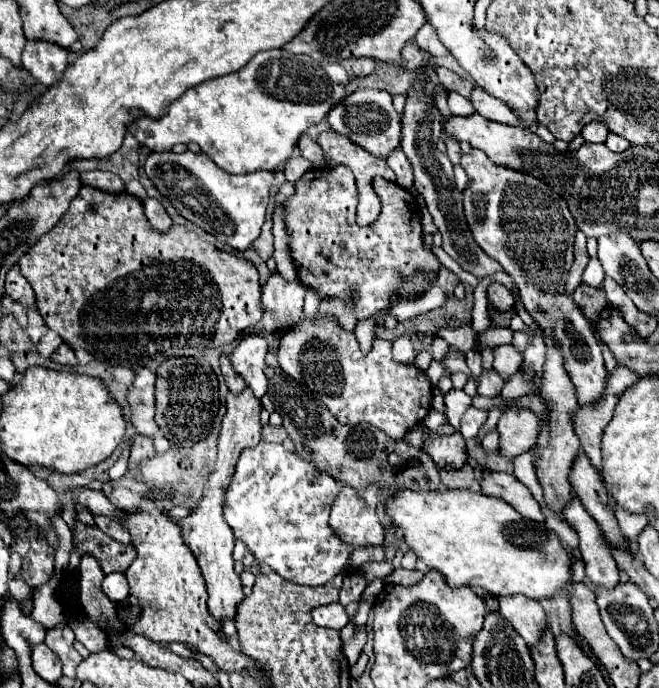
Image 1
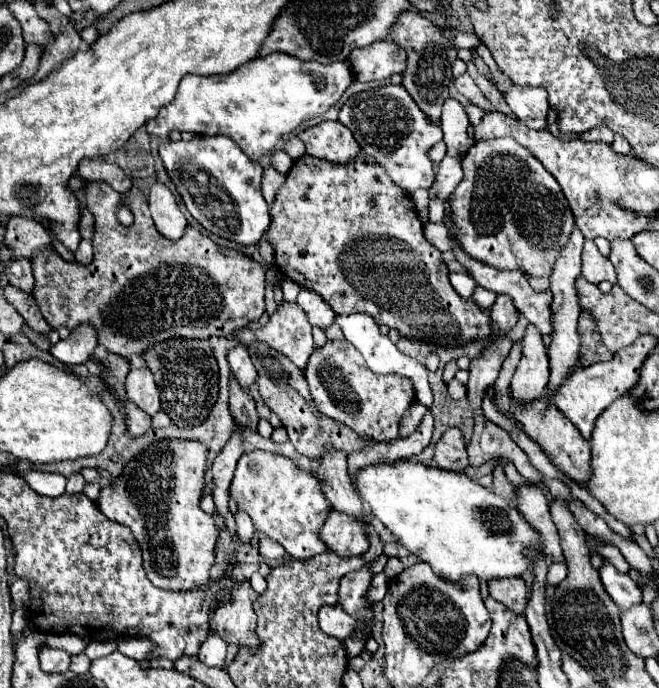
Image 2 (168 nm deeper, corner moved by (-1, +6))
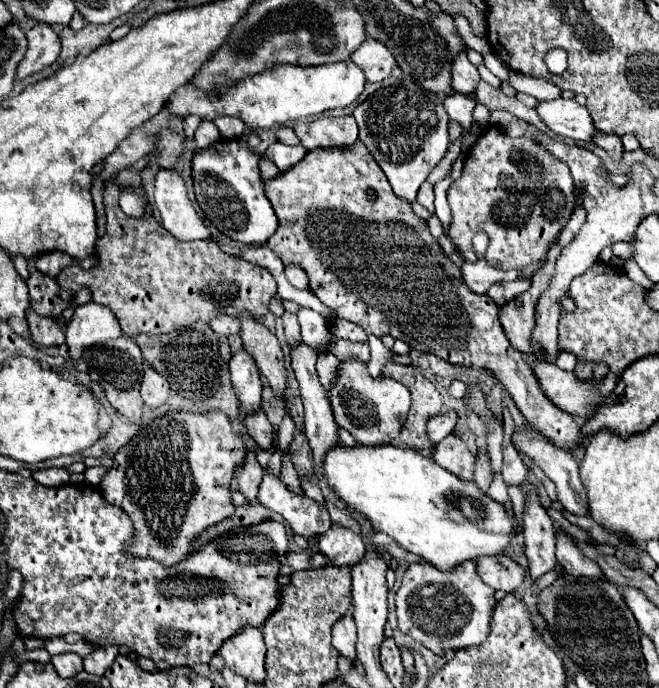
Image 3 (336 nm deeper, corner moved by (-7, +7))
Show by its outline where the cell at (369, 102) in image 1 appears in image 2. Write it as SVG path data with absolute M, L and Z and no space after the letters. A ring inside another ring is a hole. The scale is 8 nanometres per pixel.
M384 85L352 95L342 105L338 121L352 131L362 151L374 157L386 169L390 179L404 191L414 193L420 187L432 187L436 173L432 169L432 161L426 157L426 151L442 141L443 132L438 125L428 121L404 87Z

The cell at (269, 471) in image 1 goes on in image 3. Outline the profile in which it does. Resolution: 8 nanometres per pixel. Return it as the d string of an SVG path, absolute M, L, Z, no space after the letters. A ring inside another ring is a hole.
M268 472L260 484L258 500L266 508L282 514L294 534L304 538L316 538L332 526L326 506L314 502L312 498L292 494L280 478L274 478Z

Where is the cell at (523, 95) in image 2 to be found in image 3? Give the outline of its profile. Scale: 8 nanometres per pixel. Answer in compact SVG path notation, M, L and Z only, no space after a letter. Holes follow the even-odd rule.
M558 98L548 102L538 102L536 112L546 122L546 126L556 134L584 142L594 142L594 136L598 134L596 126L592 124L592 116L588 108L576 104L574 100Z

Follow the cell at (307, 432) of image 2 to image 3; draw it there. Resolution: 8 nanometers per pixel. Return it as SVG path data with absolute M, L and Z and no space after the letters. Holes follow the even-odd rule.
M240 316L240 338L244 350L254 358L260 374L264 374L278 396L288 394L288 378L286 378L286 364L284 352L280 348L278 338L254 316Z

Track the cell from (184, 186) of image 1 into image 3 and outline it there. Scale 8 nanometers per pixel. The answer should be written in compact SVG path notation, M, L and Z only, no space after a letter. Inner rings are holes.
M220 140L214 146L196 152L192 178L200 208L222 234L244 244L266 244L276 232L278 218L262 188L258 156L240 144L240 140Z

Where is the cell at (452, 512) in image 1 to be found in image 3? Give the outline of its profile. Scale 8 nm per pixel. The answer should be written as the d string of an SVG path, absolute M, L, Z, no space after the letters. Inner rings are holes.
M336 444L322 460L322 476L336 496L352 510L362 514L376 532L394 538L404 550L420 556L440 570L452 570L464 560L478 560L482 556L498 556L510 542L514 522L502 504L482 494L474 482L464 482L432 462L428 456L412 448L398 448L392 444L354 446Z

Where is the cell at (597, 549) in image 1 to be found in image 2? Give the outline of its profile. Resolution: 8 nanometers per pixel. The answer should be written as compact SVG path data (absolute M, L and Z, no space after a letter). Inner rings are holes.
M608 559L602 561L602 567L598 569L598 573L606 593L612 597L616 605L620 605L620 609L628 609L642 601L642 593L636 587L636 583L628 575L620 573Z

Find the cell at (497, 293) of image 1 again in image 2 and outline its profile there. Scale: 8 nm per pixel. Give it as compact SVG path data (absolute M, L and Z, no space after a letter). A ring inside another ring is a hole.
M498 295L496 303L490 309L492 321L500 327L500 331L510 331L516 325L518 309L514 309L514 303L506 295Z

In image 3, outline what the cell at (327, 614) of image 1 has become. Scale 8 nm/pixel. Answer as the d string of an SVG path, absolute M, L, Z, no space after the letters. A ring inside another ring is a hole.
M350 614L340 618L332 628L332 646L340 652L340 656L348 660L356 660L356 624Z

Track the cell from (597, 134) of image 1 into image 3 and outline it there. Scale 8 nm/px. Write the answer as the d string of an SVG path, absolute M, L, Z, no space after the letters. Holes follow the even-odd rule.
M600 132L596 138L598 138L596 144L602 146L614 162L620 162L620 160L622 160L622 156L624 156L624 146L622 146L622 140L620 140L620 138L616 138L614 134L602 134L602 132Z

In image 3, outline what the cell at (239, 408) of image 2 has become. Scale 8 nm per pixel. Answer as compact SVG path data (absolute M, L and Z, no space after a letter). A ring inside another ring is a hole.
M260 410L246 418L248 434L254 438L258 450L270 450L272 448L272 424L268 422L266 414Z

